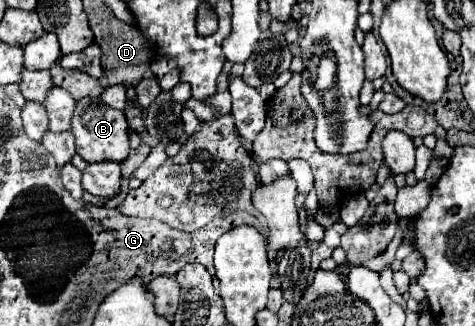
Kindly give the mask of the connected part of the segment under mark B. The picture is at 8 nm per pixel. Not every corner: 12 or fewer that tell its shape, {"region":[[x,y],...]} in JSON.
{"region":[[77,101],[73,135],[87,163],[129,157],[129,125],[103,101]]}

